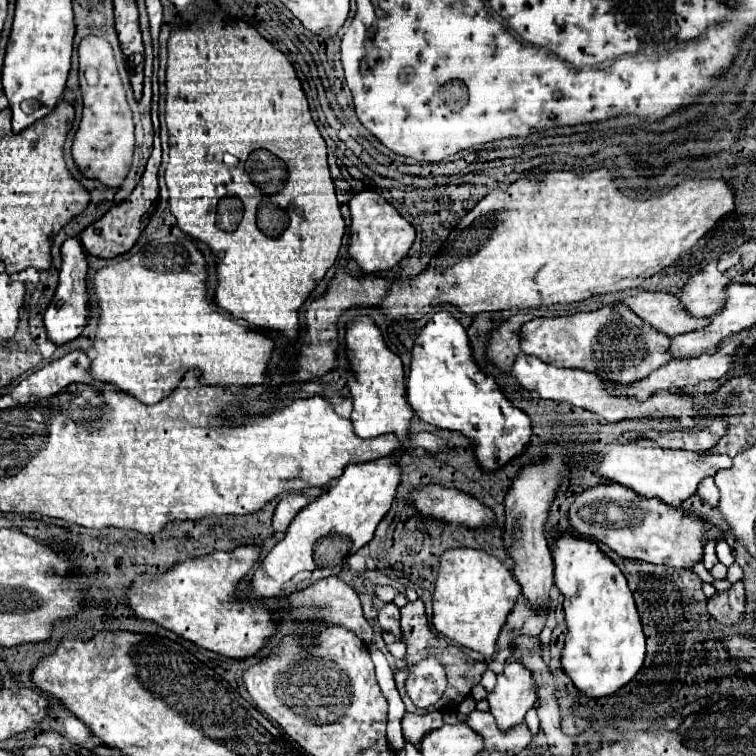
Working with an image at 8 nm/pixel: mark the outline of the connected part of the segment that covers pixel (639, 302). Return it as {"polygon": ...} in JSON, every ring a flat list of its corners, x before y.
{"polygon":[[640,291,630,297,622,297,612,305,630,307,644,323,650,323,656,331,662,331,668,337,678,333,688,333,700,329,708,323,708,319,692,317,680,303,676,295,662,291]]}

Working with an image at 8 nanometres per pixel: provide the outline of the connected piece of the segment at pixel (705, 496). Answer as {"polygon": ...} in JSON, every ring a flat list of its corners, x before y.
{"polygon":[[706,477,706,479,698,485,698,495,700,495,702,503,710,505,712,509,718,505,720,491,718,491,718,487,716,487,716,483,714,483,714,479,712,479,712,477]]}

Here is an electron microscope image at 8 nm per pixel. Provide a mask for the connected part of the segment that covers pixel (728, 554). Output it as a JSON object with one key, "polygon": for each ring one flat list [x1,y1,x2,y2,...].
{"polygon":[[718,541,718,543,716,543,716,555,718,555,718,561,720,561,720,563,724,563,726,567,734,563,732,551,730,551,730,547,728,547,728,543,726,543,726,541]]}

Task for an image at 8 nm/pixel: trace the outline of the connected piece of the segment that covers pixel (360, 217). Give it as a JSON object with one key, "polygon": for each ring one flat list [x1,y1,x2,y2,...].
{"polygon":[[362,191,350,199,350,257,358,263,364,273,376,273,392,269,402,257,408,255,408,249,414,243,414,227,376,191]]}

